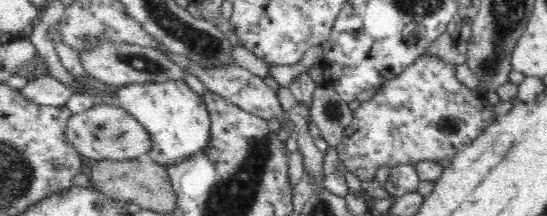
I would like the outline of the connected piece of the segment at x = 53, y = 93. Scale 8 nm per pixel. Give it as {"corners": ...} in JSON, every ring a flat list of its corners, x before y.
{"corners":[[50,74,35,76,20,90,23,98,41,106,63,106,74,94,69,85,57,81]]}

